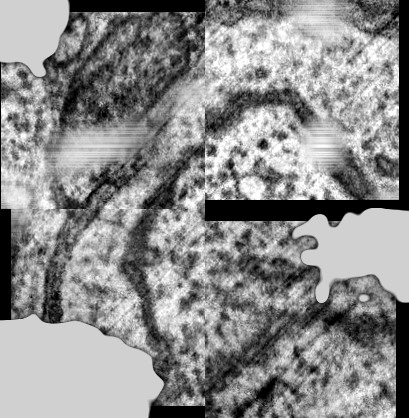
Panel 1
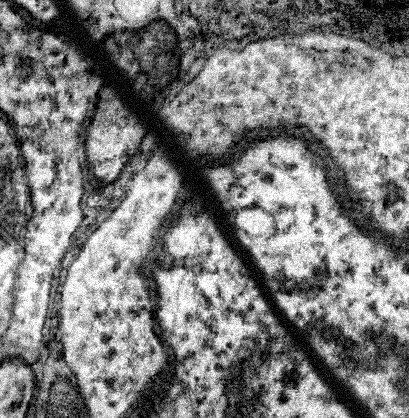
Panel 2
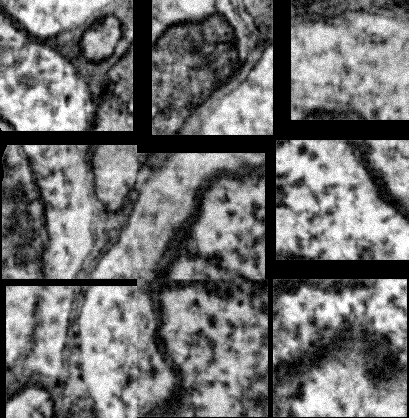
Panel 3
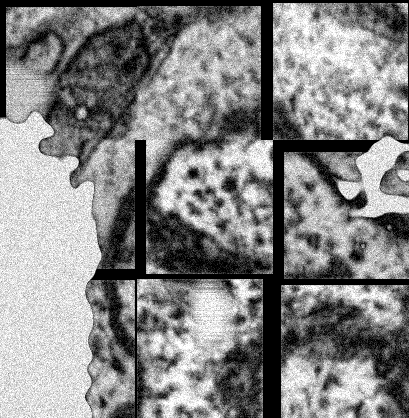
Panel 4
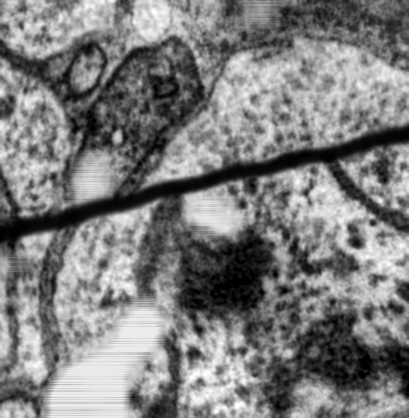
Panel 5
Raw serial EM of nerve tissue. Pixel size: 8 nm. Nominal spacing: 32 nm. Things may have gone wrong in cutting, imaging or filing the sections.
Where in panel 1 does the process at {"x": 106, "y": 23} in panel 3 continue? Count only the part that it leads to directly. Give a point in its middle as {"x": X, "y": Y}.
{"x": 68, "y": 45}

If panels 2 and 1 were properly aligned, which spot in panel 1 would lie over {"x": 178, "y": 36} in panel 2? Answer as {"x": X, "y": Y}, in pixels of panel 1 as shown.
{"x": 183, "y": 26}

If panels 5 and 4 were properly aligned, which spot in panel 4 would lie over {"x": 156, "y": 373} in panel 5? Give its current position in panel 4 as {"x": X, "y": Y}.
{"x": 130, "y": 386}

